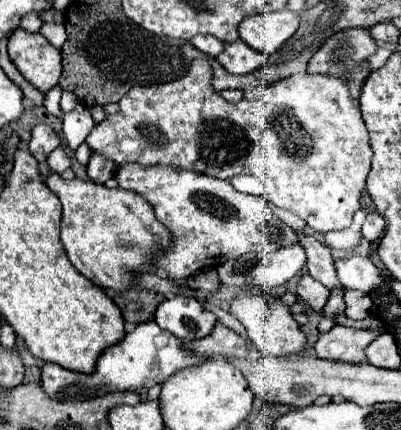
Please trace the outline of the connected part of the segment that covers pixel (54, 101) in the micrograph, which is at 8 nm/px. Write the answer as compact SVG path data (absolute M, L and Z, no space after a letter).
M59 86L51 88L51 90L45 94L45 108L47 108L47 112L51 112L51 114L55 114L55 116L61 114L61 110L59 110L61 94L63 94L63 90L61 90Z

